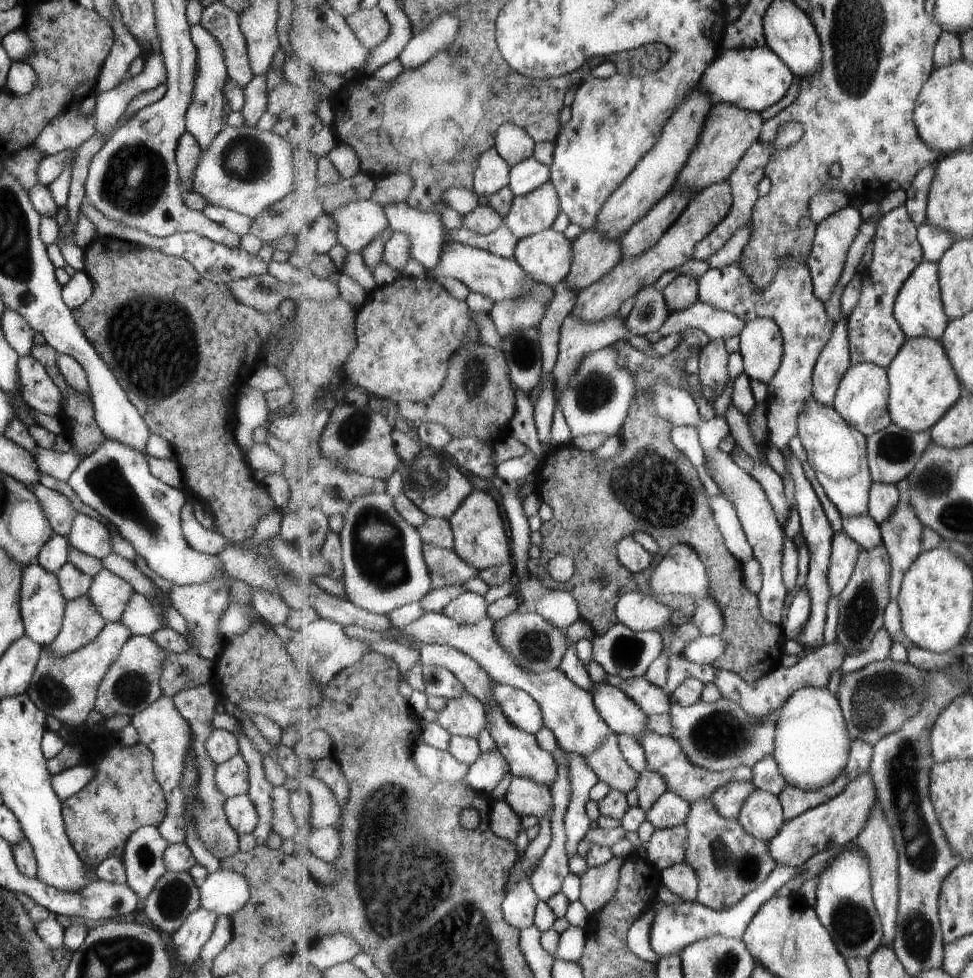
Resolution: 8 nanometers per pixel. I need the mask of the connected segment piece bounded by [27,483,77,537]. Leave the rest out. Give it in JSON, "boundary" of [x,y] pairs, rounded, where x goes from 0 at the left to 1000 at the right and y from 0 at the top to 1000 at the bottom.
{"boundary":[[[42,494],[28,498],[37,507],[40,517],[50,533],[57,547],[68,548],[79,526],[73,512],[66,506],[49,500]]]}

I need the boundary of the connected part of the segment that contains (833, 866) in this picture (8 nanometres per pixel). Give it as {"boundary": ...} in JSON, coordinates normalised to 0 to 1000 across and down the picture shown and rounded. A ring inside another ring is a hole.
{"boundary":[[[881,861],[869,864],[851,887],[839,898],[841,902],[838,933],[855,955],[862,973],[872,980],[890,980],[909,963],[909,947],[896,913],[896,885],[892,871]]]}

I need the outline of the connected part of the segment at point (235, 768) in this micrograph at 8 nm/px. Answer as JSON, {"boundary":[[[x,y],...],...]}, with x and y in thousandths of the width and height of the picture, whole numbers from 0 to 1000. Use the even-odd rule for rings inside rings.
{"boundary":[[[246,771],[222,782],[220,801],[231,816],[252,813],[255,807],[254,782]]]}

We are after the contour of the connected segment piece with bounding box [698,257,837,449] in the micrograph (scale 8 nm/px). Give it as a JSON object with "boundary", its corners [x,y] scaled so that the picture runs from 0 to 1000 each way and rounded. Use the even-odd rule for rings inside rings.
{"boundary":[[[812,263],[808,265],[802,276],[799,277],[794,288],[783,298],[780,298],[774,290],[772,283],[760,269],[740,275],[729,275],[718,287],[718,305],[721,310],[734,313],[739,317],[754,321],[763,325],[766,329],[777,326],[778,324],[788,324],[795,327],[804,337],[806,346],[805,370],[797,387],[789,393],[789,450],[799,458],[807,459],[821,446],[821,427],[837,405],[836,383],[837,378],[844,364],[844,359],[855,347],[859,331],[849,318],[845,307],[837,299],[837,286],[829,269]]]}

